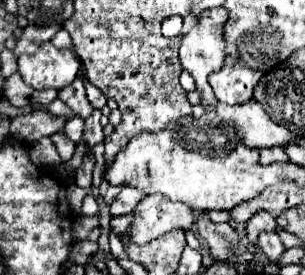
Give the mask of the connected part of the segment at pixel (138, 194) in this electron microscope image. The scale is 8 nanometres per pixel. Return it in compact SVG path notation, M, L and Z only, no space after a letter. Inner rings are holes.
M128 186L128 188L122 188L122 192L116 196L116 200L110 204L110 214L112 216L120 216L120 214L128 214L132 212L138 202L144 198L144 192L134 188L134 186Z

